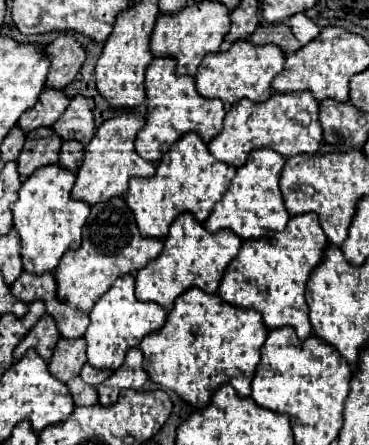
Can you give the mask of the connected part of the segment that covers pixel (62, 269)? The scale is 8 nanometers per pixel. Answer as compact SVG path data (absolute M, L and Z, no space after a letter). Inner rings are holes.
M112 198L112 200L104 202L104 204L94 204L92 210L90 210L90 216L86 220L84 232L82 232L82 244L80 244L80 248L76 252L66 252L66 256L60 260L60 264L54 270L58 298L62 302L70 304L70 306L76 306L80 312L88 314L92 310L92 306L96 304L96 300L104 292L108 292L108 288L114 284L116 278L120 278L124 274L136 274L150 260L154 260L160 252L162 252L162 240L140 236L138 226L134 222L134 216L132 216L128 204L124 202L124 198Z

